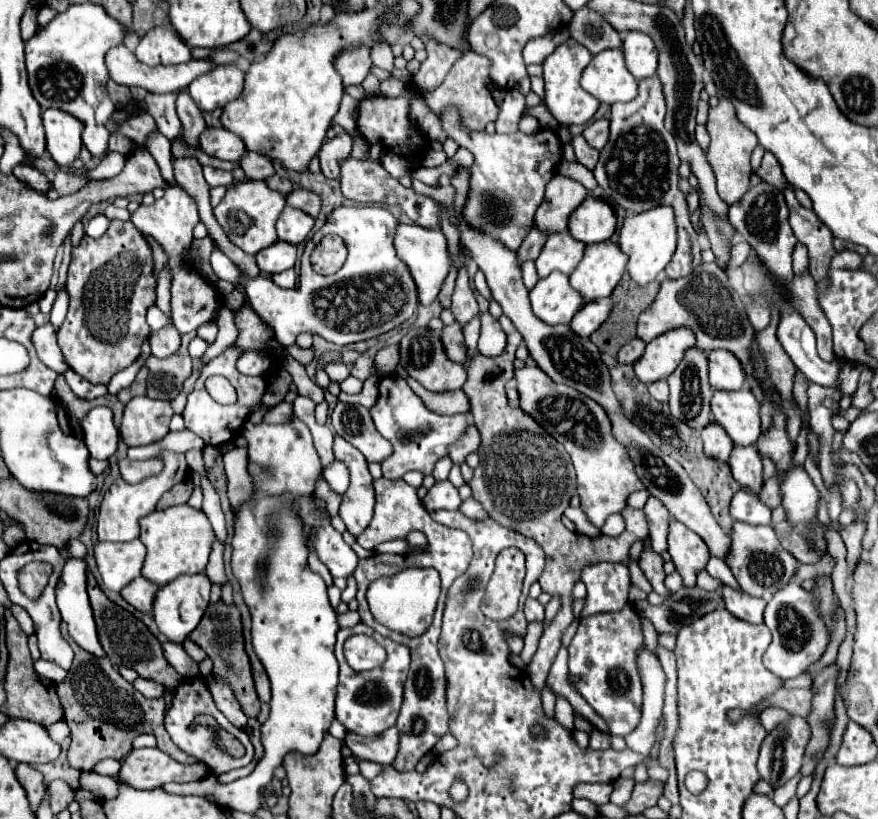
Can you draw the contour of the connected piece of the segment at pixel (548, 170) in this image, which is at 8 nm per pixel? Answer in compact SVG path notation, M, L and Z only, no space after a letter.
M447 108L439 116L441 126L449 138L453 138L459 146L467 148L475 156L475 164L471 166L471 192L469 202L463 210L463 216L469 224L479 230L485 230L499 238L507 248L517 250L533 228L533 218L543 202L545 186L555 174L555 162L561 162L555 146L561 146L555 130L541 128L537 134L487 134L481 132L465 132L461 124L457 124L457 110Z

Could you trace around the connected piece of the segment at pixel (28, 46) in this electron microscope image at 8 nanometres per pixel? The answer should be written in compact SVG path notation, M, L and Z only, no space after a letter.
M91 2L83 4L71 4L65 12L55 16L47 26L39 26L37 32L25 42L25 64L29 74L29 88L33 92L33 98L39 102L43 110L47 108L59 108L63 112L71 112L71 116L77 116L85 124L83 128L83 144L89 148L93 156L99 156L107 150L109 130L105 128L105 120L115 112L113 102L109 100L105 92L105 82L109 80L109 72L105 68L105 54L111 46L117 46L127 36L127 30L113 18L105 14L101 6L95 6Z

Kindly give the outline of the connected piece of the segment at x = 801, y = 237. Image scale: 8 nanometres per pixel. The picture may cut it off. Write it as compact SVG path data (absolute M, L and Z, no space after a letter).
M785 188L785 200L789 206L789 222L799 242L803 242L809 250L809 272L815 278L815 282L825 282L827 268L831 262L831 256L835 254L835 248L831 244L833 234L825 224L817 218L817 214L809 208L803 208L793 188Z

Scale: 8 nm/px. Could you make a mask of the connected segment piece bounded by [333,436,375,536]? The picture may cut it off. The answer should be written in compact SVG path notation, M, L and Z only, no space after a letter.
M335 436L333 454L337 460L345 462L351 472L351 486L341 500L339 516L343 518L347 530L353 536L359 536L367 528L373 516L373 506L375 506L373 476L369 472L365 456L361 456L361 452L341 436Z

